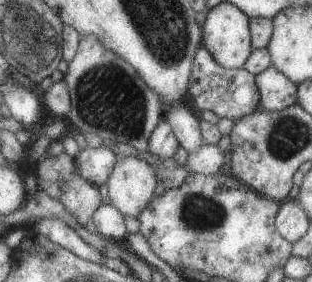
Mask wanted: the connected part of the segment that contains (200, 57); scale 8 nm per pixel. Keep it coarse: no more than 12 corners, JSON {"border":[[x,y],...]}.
{"border":[[200,46],[187,99],[233,123],[260,108],[255,77]]}

